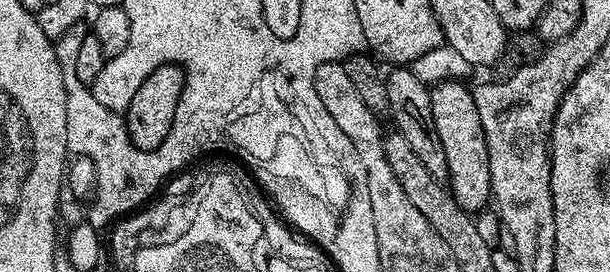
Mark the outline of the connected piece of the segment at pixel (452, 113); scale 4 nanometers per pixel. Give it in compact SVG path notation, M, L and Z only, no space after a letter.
M448 79L431 88L433 122L437 126L437 138L445 150L447 179L451 197L467 212L478 214L486 204L492 203L489 178L489 150L485 142L485 130L481 126L481 114L477 114L475 93L462 79Z

